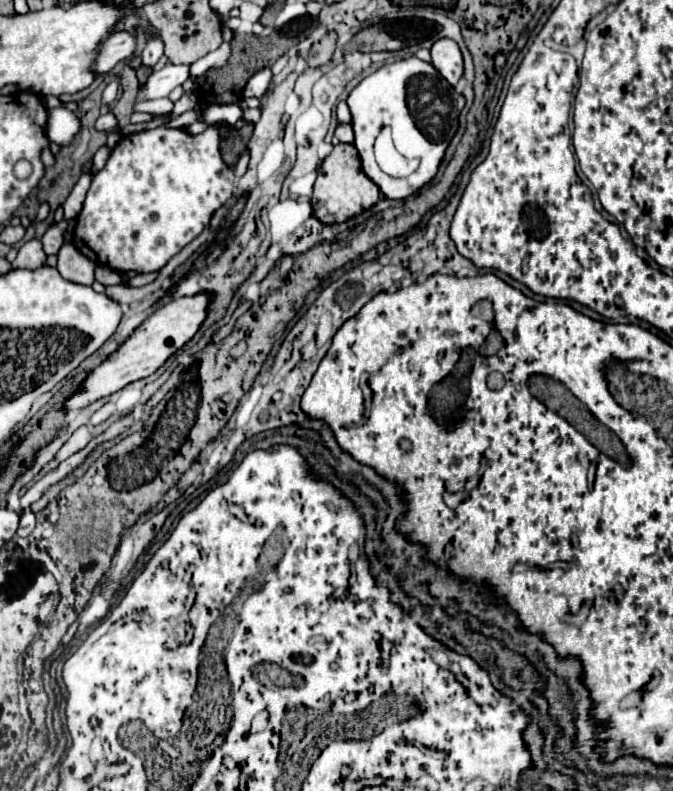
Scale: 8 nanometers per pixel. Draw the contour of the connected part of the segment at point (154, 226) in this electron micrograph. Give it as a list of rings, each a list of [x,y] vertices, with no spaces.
[[[159,126],[155,130],[123,136],[111,150],[105,168],[91,182],[83,210],[77,216],[73,244],[95,264],[109,266],[117,272],[161,270],[177,252],[183,250],[183,246],[207,228],[213,212],[227,204],[233,196],[233,180],[233,170],[221,158],[219,132],[215,128],[191,136],[183,128],[175,130]]]

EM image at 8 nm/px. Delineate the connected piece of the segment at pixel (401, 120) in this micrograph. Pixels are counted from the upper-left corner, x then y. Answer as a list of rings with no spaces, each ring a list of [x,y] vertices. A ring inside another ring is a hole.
[[[409,56],[393,64],[381,66],[377,72],[363,78],[347,96],[351,110],[351,126],[355,132],[355,148],[359,150],[363,172],[379,186],[387,198],[407,198],[425,186],[435,174],[447,150],[451,136],[457,130],[459,114],[465,106],[465,98],[453,90],[453,86],[435,70],[433,64]],[[383,126],[391,126],[395,144],[401,154],[419,156],[419,168],[407,178],[391,178],[377,166],[373,158],[373,142]]]

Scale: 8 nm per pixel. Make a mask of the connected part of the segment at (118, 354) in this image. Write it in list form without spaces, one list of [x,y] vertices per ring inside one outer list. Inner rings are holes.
[[[207,294],[185,296],[185,298],[177,298],[169,304],[165,304],[157,312],[153,312],[145,322],[141,322],[127,336],[127,340],[115,352],[109,354],[109,358],[105,362],[101,362],[95,370],[89,372],[89,376],[83,382],[83,388],[65,400],[63,410],[67,410],[67,412],[81,410],[81,408],[89,406],[91,402],[95,402],[103,396],[109,396],[109,394],[125,388],[127,384],[153,374],[175,350],[179,350],[185,342],[189,342],[195,336],[201,322],[205,320],[207,302],[209,302]]]

